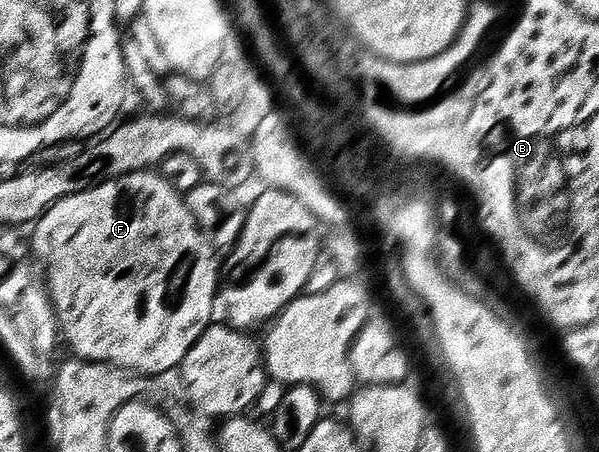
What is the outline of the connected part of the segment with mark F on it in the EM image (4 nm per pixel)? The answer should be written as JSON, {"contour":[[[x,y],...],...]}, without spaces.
{"contour":[[[153,170],[133,172],[129,176],[120,176],[98,188],[75,194],[71,198],[63,198],[55,206],[48,208],[32,229],[31,247],[40,263],[43,265],[49,294],[53,307],[57,310],[60,331],[63,340],[69,343],[72,355],[79,360],[90,360],[96,364],[111,364],[115,368],[124,368],[126,372],[140,374],[150,378],[161,378],[164,372],[180,369],[187,358],[191,346],[199,342],[199,338],[214,323],[213,307],[219,304],[219,289],[223,284],[223,264],[217,256],[218,249],[205,237],[205,233],[191,214],[186,197],[175,191],[166,182],[165,177]]]}

